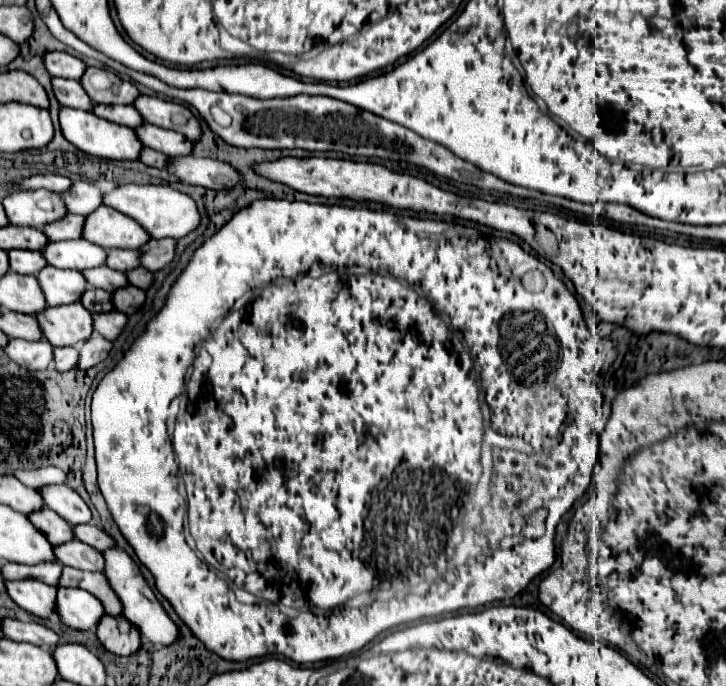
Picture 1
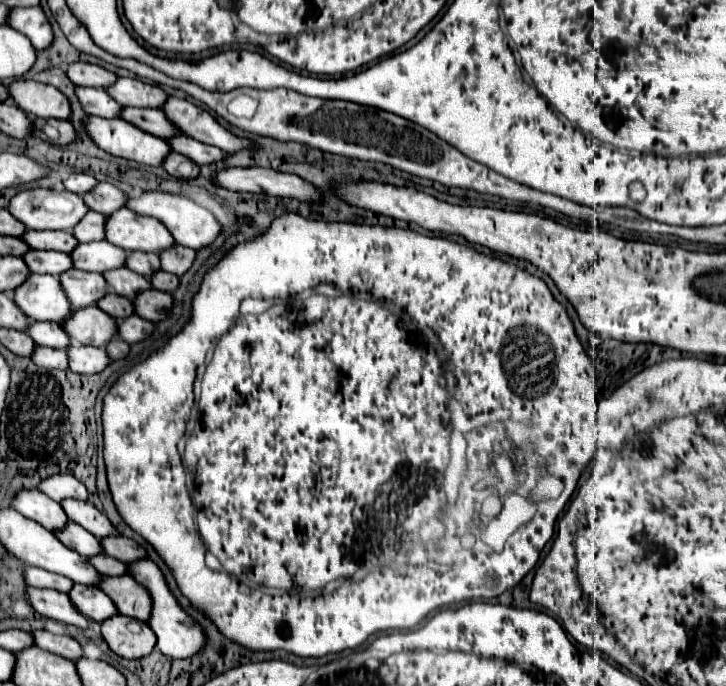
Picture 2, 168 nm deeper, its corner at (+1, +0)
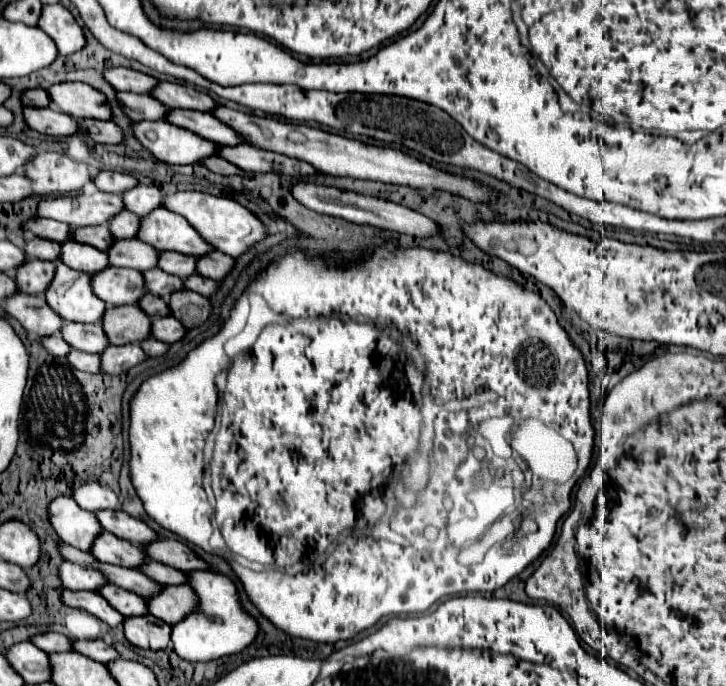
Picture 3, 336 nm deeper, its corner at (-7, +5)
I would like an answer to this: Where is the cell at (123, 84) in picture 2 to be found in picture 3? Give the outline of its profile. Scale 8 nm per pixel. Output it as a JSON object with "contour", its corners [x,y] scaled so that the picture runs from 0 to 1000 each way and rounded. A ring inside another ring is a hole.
{"contour":[[[219,118],[213,130],[208,130],[208,141],[236,159],[288,162],[291,156],[299,156],[299,150],[285,136],[277,136],[269,127],[258,127],[236,118]]]}

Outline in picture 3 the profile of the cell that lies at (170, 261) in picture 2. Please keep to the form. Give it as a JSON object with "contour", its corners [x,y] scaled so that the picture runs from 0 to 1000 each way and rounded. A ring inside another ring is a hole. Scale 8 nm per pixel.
{"contour":[[[291,366],[280,375],[271,375],[274,401],[296,407],[296,410],[307,407],[318,389],[321,389],[321,378],[310,369],[302,369],[302,366]]]}

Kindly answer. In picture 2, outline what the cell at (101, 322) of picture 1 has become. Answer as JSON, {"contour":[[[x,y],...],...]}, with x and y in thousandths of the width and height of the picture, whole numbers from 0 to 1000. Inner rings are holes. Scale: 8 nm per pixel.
{"contour":[[[178,461],[178,464],[169,464],[169,466],[161,466],[164,472],[164,490],[178,499],[178,501],[186,501],[186,499],[194,499],[200,496],[211,481],[213,481],[213,472],[200,466],[200,464],[191,464],[191,461]]]}

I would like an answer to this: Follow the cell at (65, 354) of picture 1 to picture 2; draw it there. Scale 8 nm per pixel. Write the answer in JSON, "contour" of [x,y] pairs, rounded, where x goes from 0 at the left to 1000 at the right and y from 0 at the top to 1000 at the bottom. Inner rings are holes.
{"contour":[[[98,501],[98,510],[92,516],[95,516],[95,536],[106,545],[136,545],[156,528],[145,507],[131,504]]]}

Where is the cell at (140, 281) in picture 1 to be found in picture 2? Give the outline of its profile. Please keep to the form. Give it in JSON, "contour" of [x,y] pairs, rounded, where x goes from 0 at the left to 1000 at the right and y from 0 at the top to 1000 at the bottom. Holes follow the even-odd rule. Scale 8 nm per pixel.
{"contour":[[[216,397],[208,402],[208,414],[213,423],[225,423],[225,426],[241,426],[247,417],[247,402],[233,399],[233,397]]]}

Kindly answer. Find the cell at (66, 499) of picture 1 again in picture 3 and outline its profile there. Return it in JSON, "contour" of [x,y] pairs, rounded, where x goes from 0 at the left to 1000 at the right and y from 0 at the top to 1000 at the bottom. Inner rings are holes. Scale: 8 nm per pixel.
{"contour":[[[142,742],[142,745],[134,745],[131,754],[142,765],[145,774],[161,780],[164,786],[180,789],[183,794],[202,794],[202,792],[216,786],[211,771],[205,771],[194,757],[178,754],[167,742],[161,742],[161,745]]]}

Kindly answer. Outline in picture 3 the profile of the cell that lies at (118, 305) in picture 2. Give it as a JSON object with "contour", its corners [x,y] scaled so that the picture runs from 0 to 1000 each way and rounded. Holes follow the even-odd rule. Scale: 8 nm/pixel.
{"contour":[[[200,427],[200,430],[189,439],[189,445],[191,445],[191,450],[197,450],[197,456],[202,456],[205,462],[233,459],[230,442],[227,442],[222,433],[213,433],[213,430],[208,430],[208,427]]]}

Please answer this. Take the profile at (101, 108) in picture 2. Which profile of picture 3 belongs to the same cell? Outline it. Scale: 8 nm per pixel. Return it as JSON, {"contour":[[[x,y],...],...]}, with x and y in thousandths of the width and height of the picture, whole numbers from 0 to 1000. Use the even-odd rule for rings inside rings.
{"contour":[[[161,133],[158,141],[161,141],[161,147],[167,150],[169,165],[172,165],[180,176],[197,176],[197,173],[219,176],[219,173],[225,173],[227,165],[233,162],[233,156],[219,153],[219,147],[208,144],[208,138]]]}

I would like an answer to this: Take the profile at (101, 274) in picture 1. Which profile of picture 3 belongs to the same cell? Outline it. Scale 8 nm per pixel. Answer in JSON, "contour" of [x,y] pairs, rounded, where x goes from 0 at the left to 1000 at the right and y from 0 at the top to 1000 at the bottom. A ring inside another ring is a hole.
{"contour":[[[205,392],[205,395],[194,395],[197,398],[197,407],[200,407],[200,421],[211,430],[219,430],[222,436],[230,439],[230,433],[238,427],[238,424],[247,424],[252,421],[252,407],[249,404],[241,404],[241,401],[233,401],[222,392]]]}

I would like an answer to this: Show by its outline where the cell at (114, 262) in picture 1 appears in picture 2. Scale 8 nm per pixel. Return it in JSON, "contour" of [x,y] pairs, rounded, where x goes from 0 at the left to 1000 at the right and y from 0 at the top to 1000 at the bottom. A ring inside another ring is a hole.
{"contour":[[[180,367],[175,373],[175,391],[194,402],[208,402],[222,394],[222,376],[219,370],[202,370],[202,367]]]}

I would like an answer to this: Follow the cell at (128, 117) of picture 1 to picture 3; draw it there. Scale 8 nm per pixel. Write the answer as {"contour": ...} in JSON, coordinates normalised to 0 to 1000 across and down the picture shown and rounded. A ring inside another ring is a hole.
{"contour":[[[236,159],[227,176],[244,185],[252,185],[263,194],[271,194],[274,200],[285,200],[285,206],[296,206],[299,211],[335,208],[321,188],[315,188],[313,182],[304,182],[304,176],[291,171],[291,165],[277,165],[263,159]]]}

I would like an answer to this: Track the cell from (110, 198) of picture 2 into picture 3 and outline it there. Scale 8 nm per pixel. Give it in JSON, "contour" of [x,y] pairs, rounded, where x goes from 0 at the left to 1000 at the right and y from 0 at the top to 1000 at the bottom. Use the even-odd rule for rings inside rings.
{"contour":[[[186,270],[175,278],[169,278],[167,290],[169,290],[172,305],[183,308],[191,316],[208,310],[208,305],[213,305],[213,302],[222,302],[222,278],[216,273]]]}

